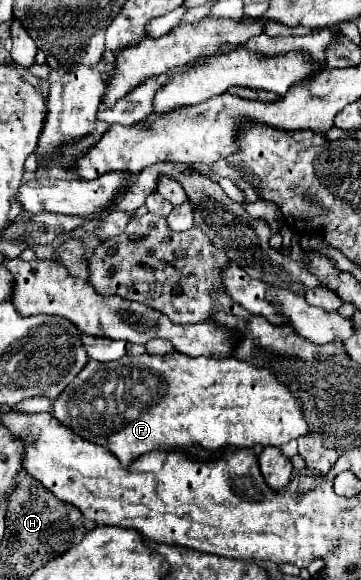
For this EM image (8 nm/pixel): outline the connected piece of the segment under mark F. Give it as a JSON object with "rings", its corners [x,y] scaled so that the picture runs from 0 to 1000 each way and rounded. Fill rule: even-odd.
{"rings":[[[490,607],[463,614],[341,614],[319,624],[247,621],[147,693],[147,717],[224,755],[296,769],[341,803],[424,776],[557,769],[562,776],[596,779],[623,769],[778,769],[850,748],[856,738],[834,710],[834,693],[740,634],[706,634],[684,624],[657,624],[657,617],[524,617]]]}

